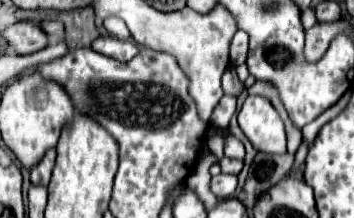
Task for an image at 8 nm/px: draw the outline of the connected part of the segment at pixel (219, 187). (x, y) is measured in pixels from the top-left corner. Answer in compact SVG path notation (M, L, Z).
M218 174L212 178L212 192L218 198L234 196L236 186L238 186L238 176L234 176L234 174Z

